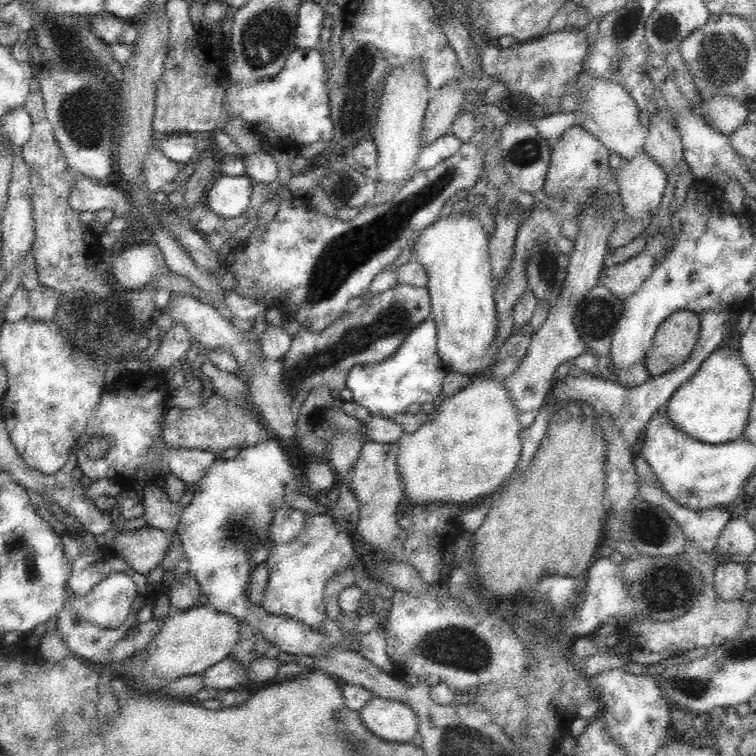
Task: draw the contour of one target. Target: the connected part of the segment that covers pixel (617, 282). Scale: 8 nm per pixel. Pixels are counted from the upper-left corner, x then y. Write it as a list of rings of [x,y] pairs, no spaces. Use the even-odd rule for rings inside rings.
[[[659,231],[648,240],[642,251],[637,253],[625,263],[618,263],[613,267],[604,268],[600,273],[599,282],[620,301],[626,301],[640,286],[642,282],[652,274],[656,264],[656,254],[666,251],[666,242],[670,241],[667,231]]]

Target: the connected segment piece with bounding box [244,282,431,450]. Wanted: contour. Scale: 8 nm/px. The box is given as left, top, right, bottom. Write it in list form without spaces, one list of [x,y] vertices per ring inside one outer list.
[[[398,283],[394,288],[374,294],[354,312],[344,312],[324,330],[312,332],[306,327],[293,337],[286,360],[274,361],[260,355],[255,367],[244,376],[249,385],[250,406],[282,446],[296,446],[297,418],[312,388],[327,386],[342,390],[349,370],[357,364],[374,364],[392,356],[402,341],[431,313],[427,286]]]

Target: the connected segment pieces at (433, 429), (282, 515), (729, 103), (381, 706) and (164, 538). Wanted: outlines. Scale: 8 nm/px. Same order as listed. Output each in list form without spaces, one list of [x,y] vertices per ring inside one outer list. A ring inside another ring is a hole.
[[[484,374],[474,377],[474,382],[468,383],[460,392],[446,397],[427,416],[428,419],[416,431],[404,433],[397,442],[396,465],[402,479],[404,496],[410,506],[427,507],[433,504],[448,506],[448,502],[452,504],[470,502],[478,496],[494,492],[516,468],[521,452],[520,432],[523,428],[520,427],[518,413],[508,395],[508,389],[502,383],[496,383],[490,376]]]
[[[285,505],[274,513],[274,519],[268,528],[268,536],[274,542],[288,542],[296,538],[304,529],[305,521],[310,512],[294,510]]]
[[[705,93],[701,96],[700,114],[703,119],[718,132],[726,136],[732,134],[746,122],[749,110],[746,104],[732,96],[712,96]]]
[[[371,697],[359,717],[372,734],[388,742],[411,742],[418,730],[414,710],[397,700]]]
[[[145,526],[139,530],[119,532],[110,546],[130,565],[130,569],[148,575],[164,560],[174,537],[175,533]]]

